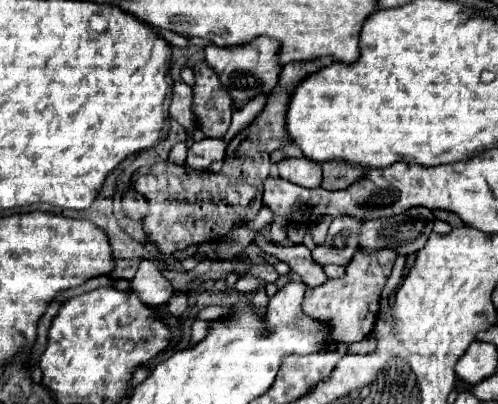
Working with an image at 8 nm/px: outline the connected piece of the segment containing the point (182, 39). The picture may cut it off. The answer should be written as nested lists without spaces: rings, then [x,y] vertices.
[[[158,30],[158,34],[160,34],[164,40],[168,40],[172,46],[184,48],[184,46],[188,44],[188,38],[186,38],[186,36],[180,36],[180,34],[176,34],[176,32],[164,32],[164,30]]]

